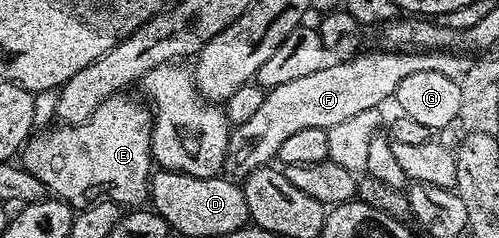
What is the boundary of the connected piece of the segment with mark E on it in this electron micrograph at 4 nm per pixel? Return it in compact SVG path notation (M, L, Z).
M122 93L105 100L89 116L89 120L77 123L76 126L56 125L42 132L32 133L26 146L21 151L21 165L54 197L68 202L72 208L92 206L98 202L116 202L121 208L139 208L148 201L149 179L153 173L151 156L151 131L153 115L146 105L138 106L135 102L123 98Z

